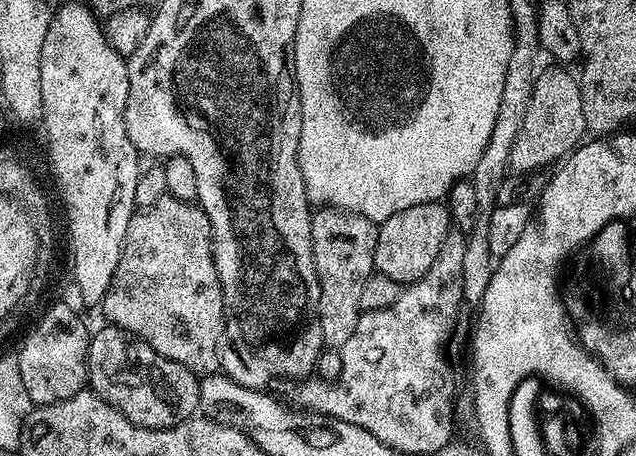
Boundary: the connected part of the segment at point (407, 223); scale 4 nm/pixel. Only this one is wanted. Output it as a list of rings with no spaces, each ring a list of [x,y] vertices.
[[[437,201],[413,204],[413,208],[405,208],[405,212],[397,212],[397,216],[389,216],[389,220],[378,223],[377,229],[376,271],[402,284],[410,284],[421,280],[421,276],[433,268],[433,260],[437,260],[441,244],[445,244],[448,234],[452,233],[453,223],[450,209],[442,201]]]

